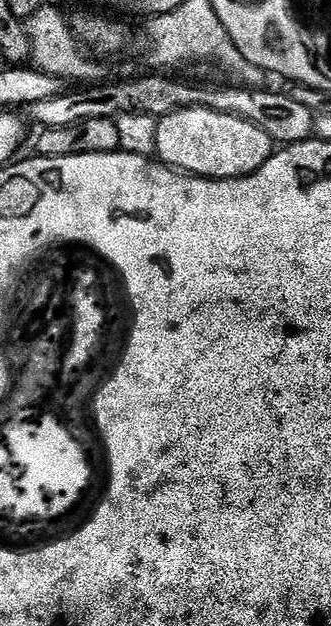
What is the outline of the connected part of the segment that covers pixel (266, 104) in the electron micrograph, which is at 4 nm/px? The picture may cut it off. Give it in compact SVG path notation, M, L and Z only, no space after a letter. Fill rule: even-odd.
M149 74L138 80L129 80L126 84L101 82L96 86L86 87L81 92L66 91L47 102L35 102L27 109L30 121L41 124L42 129L59 126L75 126L77 122L87 122L89 118L118 118L125 113L141 113L156 118L171 114L184 108L206 108L219 114L231 114L259 126L278 145L301 144L310 139L315 132L315 117L307 106L295 102L284 91L269 92L268 87L236 86L237 88L196 88L193 84L168 80L165 74ZM86 91L86 92L85 92ZM69 92L69 93L68 93Z

